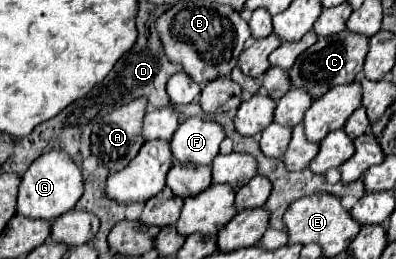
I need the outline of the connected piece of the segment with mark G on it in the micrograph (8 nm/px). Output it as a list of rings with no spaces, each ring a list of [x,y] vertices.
[[[48,151],[42,157],[38,157],[22,177],[18,193],[18,213],[34,219],[54,221],[62,213],[74,209],[82,193],[84,193],[84,177],[80,167],[72,161],[72,157],[66,151]]]

